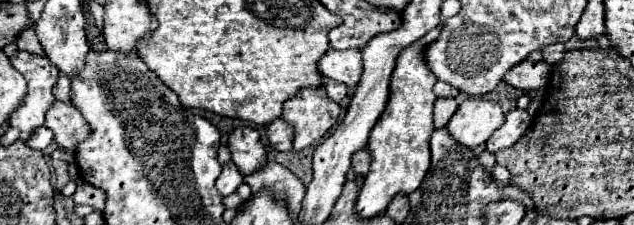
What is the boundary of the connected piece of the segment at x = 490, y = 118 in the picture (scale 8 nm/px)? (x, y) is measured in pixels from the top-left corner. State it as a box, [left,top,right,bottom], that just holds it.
[446,99,504,149]

